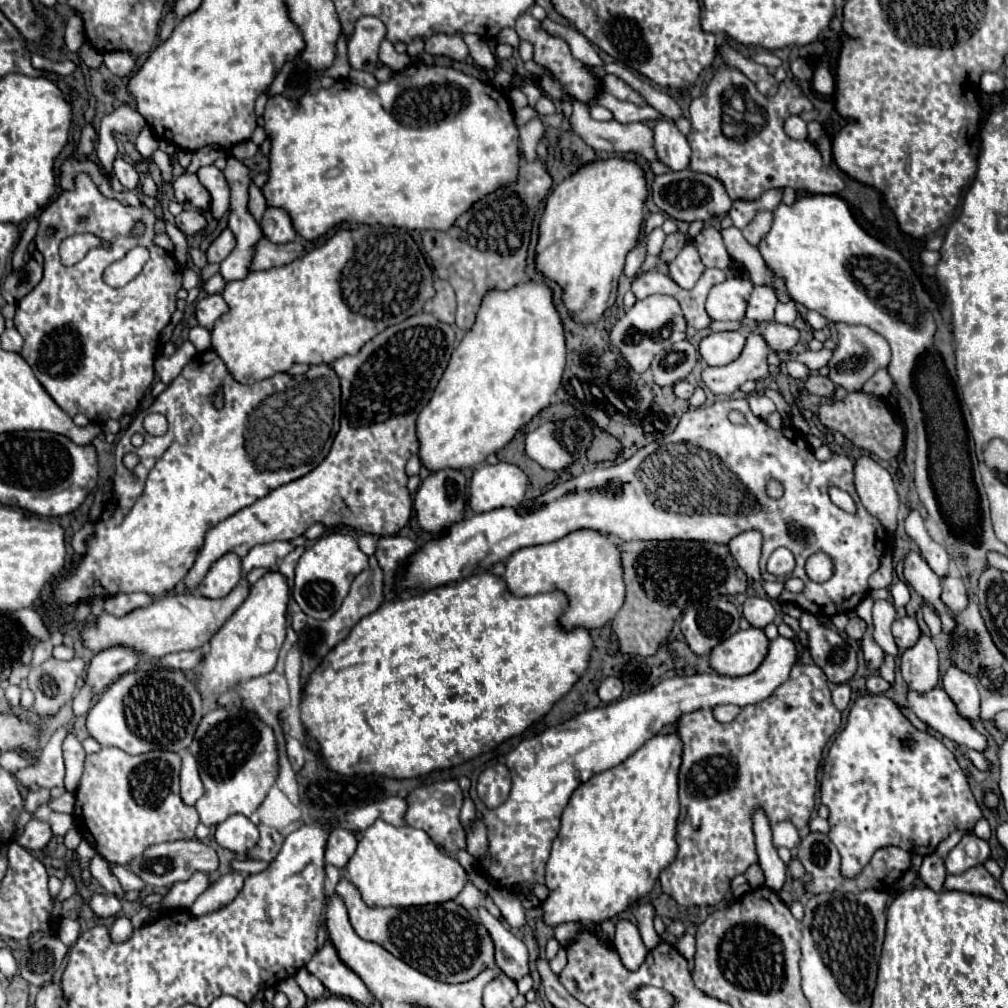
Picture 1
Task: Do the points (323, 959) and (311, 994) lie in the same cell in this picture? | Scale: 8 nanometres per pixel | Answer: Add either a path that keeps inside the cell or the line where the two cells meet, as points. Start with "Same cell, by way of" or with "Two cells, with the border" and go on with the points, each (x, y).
Two cells, with the border (306, 967), (310, 974), (313, 974), (314, 976), (316, 976), (316, 978), (319, 978), (320, 982), (324, 984), (326, 992)

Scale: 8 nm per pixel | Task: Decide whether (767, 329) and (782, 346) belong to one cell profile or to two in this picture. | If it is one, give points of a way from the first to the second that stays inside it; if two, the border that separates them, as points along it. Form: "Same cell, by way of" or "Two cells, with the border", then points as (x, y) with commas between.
Same cell, by way of (779, 336)

